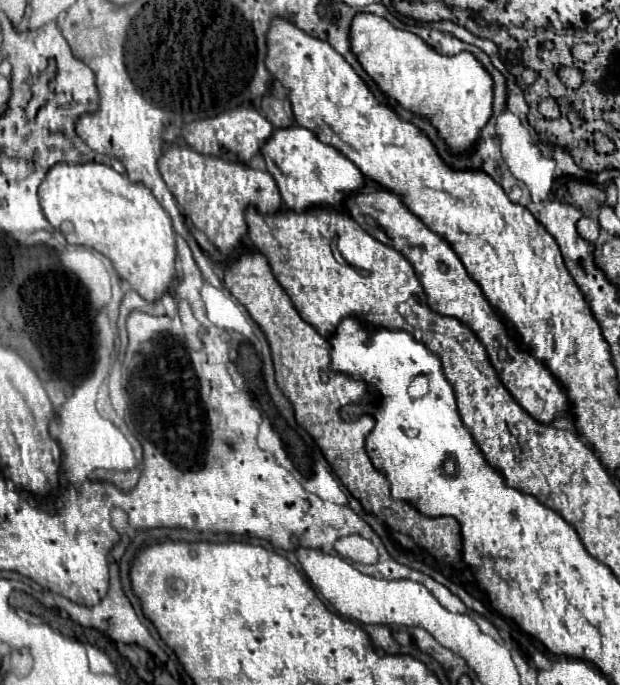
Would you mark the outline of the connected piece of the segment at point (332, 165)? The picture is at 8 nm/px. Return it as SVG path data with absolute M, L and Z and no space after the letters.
M302 126L278 128L260 148L268 172L274 176L282 202L290 210L306 210L306 206L342 208L342 198L362 188L362 172L336 148L322 144L312 130Z

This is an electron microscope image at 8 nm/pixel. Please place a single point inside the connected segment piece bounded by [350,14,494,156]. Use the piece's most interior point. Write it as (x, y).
(455, 93)

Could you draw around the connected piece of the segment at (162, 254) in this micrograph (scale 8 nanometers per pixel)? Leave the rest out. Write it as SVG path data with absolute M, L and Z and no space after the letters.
M58 162L54 164L44 182L38 188L40 208L46 216L46 220L62 230L68 244L80 244L90 246L112 260L116 272L120 278L124 278L142 298L148 302L160 298L164 292L168 292L170 280L176 276L174 260L176 260L176 240L170 216L162 210L154 194L140 182L132 182L128 176L122 176L108 164L98 162L84 162L84 164L68 164Z

